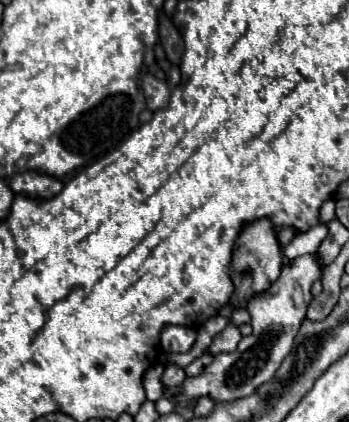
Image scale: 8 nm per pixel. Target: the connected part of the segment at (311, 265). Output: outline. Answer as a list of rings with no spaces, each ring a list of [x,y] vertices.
[[[308,253],[298,259],[292,259],[282,267],[278,281],[264,293],[254,295],[248,301],[248,313],[252,317],[252,335],[242,337],[240,345],[232,353],[220,353],[198,377],[188,377],[184,381],[184,391],[174,397],[176,403],[188,405],[202,395],[212,395],[214,401],[234,401],[252,395],[262,383],[270,381],[290,353],[294,337],[300,329],[300,323],[306,319],[308,303],[312,301],[312,283],[322,277],[322,261],[318,253]]]

